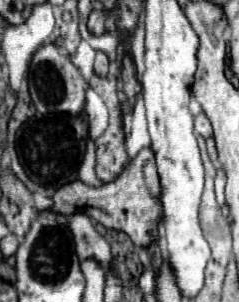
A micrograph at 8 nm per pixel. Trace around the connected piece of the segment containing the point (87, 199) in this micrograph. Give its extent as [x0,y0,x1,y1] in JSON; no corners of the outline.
[53,146,163,250]

